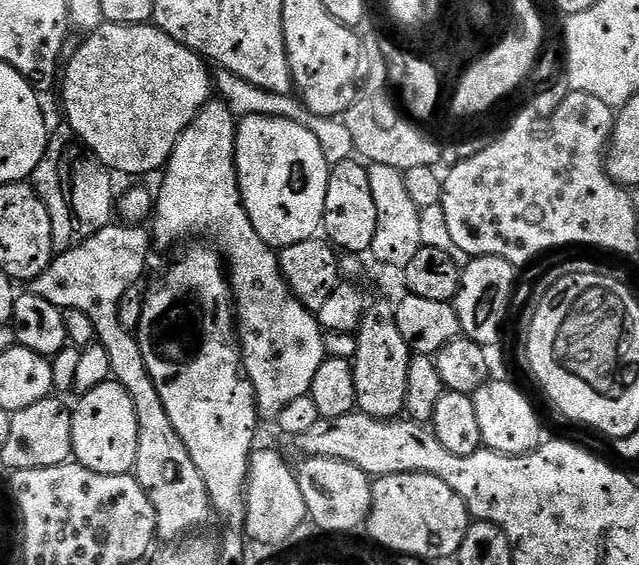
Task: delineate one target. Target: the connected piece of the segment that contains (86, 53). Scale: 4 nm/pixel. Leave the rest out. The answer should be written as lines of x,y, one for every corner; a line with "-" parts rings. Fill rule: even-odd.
105,22
86,38
89,39
74,52
65,70
65,87
61,94
65,97
65,114
69,117
67,125
110,171
118,175
156,175
168,162
181,133
211,100
213,82
209,79
206,59
152,24
124,26

